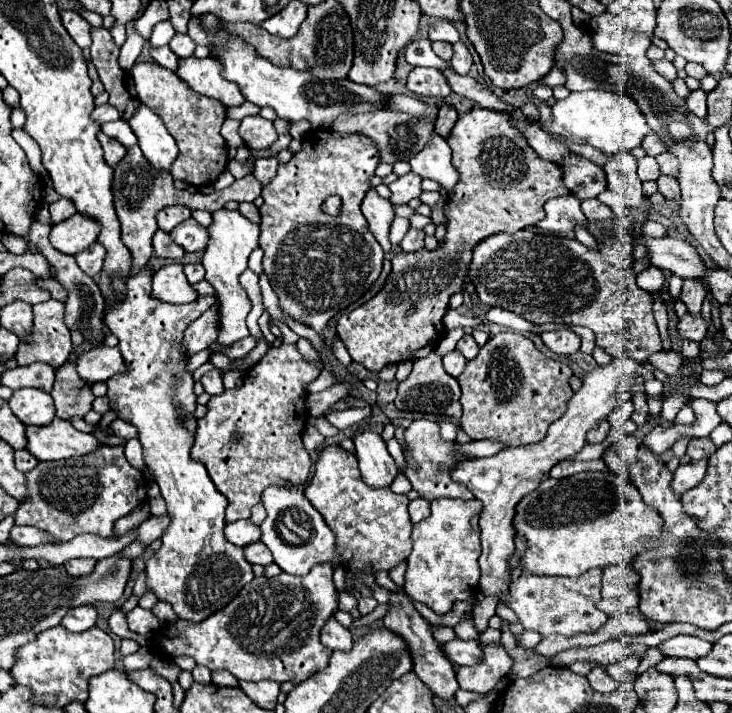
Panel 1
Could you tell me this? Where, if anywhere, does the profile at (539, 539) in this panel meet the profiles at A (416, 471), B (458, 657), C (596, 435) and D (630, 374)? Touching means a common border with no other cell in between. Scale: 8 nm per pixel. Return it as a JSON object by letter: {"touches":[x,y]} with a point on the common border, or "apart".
{"A":"apart","B":"apart","C":"apart","D":{"touches":[521,499]}}

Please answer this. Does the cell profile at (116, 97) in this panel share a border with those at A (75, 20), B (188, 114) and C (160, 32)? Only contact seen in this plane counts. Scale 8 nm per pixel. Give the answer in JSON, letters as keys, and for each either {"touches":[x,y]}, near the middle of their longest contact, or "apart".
{"A":{"touches":[90,37]},"B":{"touches":[134,87]},"C":"apart"}

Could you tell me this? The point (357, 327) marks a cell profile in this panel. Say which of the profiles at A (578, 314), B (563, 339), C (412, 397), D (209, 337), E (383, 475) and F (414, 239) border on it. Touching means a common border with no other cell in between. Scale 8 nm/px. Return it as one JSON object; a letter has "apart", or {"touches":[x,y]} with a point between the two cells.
{"A":{"touches":[485,239]},"B":"apart","C":{"touches":[423,356]},"D":"apart","E":"apart","F":{"touches":[411,251]}}

